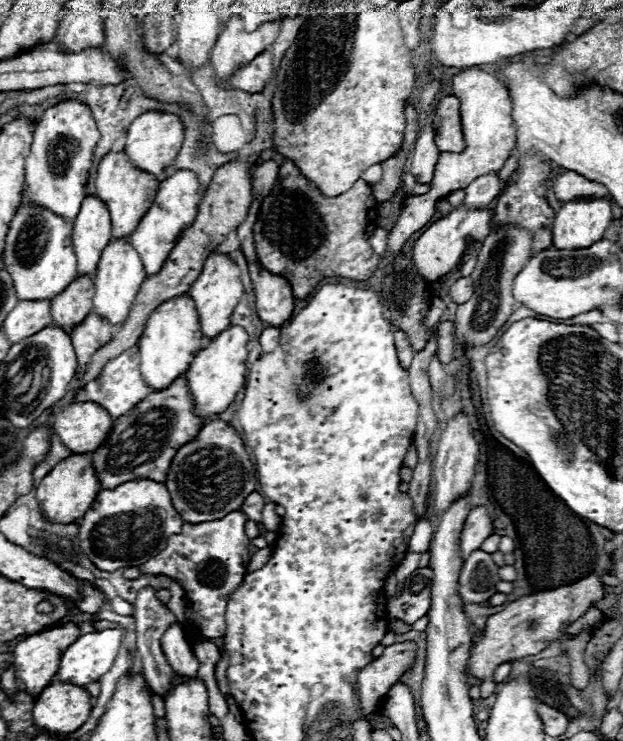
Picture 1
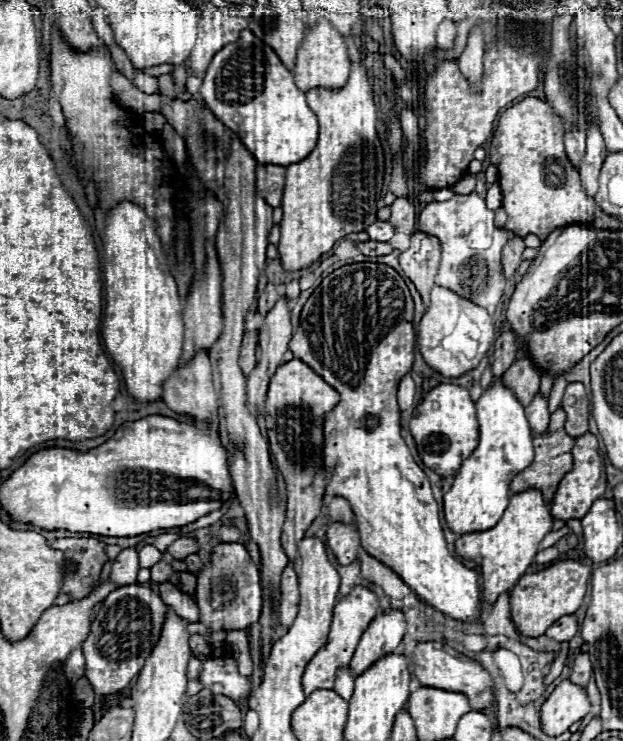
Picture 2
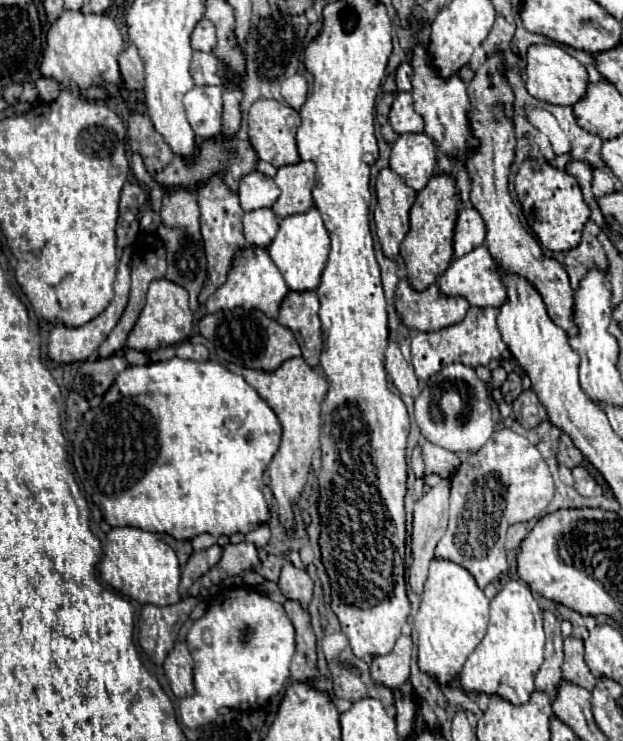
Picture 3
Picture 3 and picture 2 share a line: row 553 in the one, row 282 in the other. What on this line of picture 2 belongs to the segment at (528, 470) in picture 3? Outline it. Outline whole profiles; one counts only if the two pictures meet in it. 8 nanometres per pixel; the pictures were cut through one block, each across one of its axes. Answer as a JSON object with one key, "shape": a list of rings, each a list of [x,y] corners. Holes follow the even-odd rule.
{"shape":[[[470,192],[456,194],[446,202],[430,202],[418,216],[418,230],[442,242],[442,262],[436,284],[486,308],[488,314],[494,314],[504,292],[500,254],[508,242],[508,234],[500,230],[500,242],[494,242],[494,212],[486,208],[484,198],[480,198],[478,192]]]}

